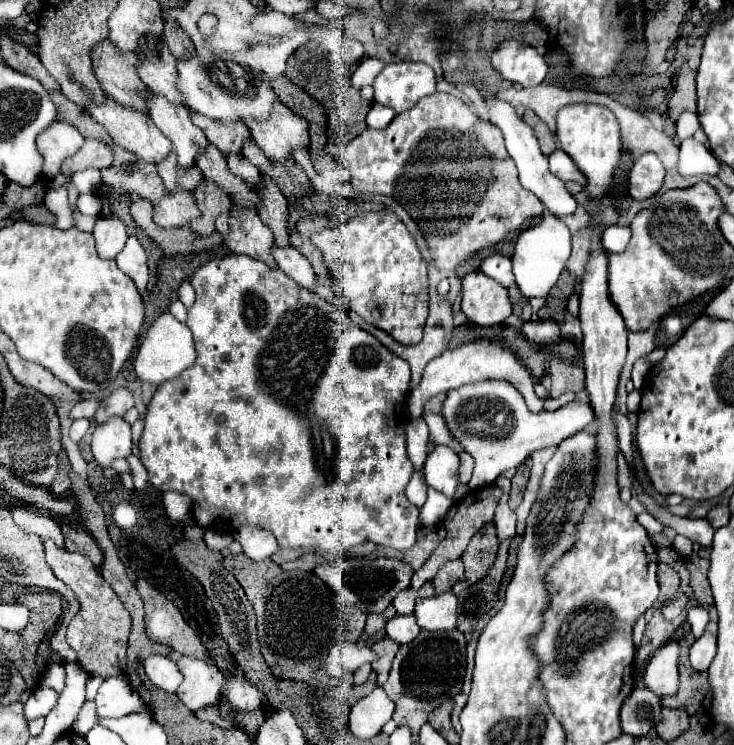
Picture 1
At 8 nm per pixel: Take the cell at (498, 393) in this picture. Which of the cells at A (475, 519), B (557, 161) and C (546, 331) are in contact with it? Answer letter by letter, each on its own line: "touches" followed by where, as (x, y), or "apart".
A: touches (482, 485)
B: apart
C: apart

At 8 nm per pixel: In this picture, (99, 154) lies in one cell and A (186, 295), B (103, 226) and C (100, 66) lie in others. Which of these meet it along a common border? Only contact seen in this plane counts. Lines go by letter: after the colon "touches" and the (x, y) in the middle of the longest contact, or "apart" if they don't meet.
A: apart
B: apart
C: apart

